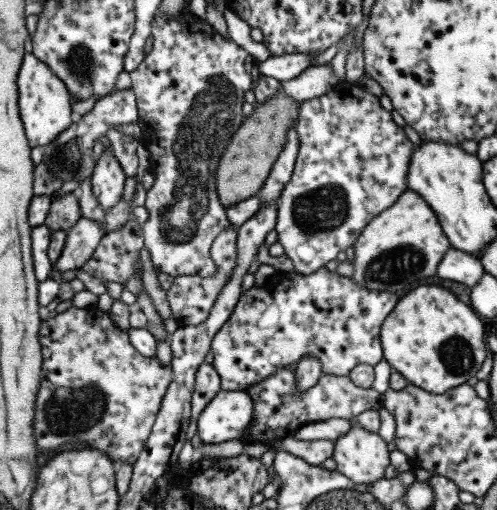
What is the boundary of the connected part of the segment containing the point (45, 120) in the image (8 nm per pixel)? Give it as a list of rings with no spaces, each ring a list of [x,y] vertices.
[[[30,50],[25,54],[18,72],[17,92],[19,114],[31,148],[53,143],[73,122],[74,100],[69,89],[48,64],[40,61]]]

